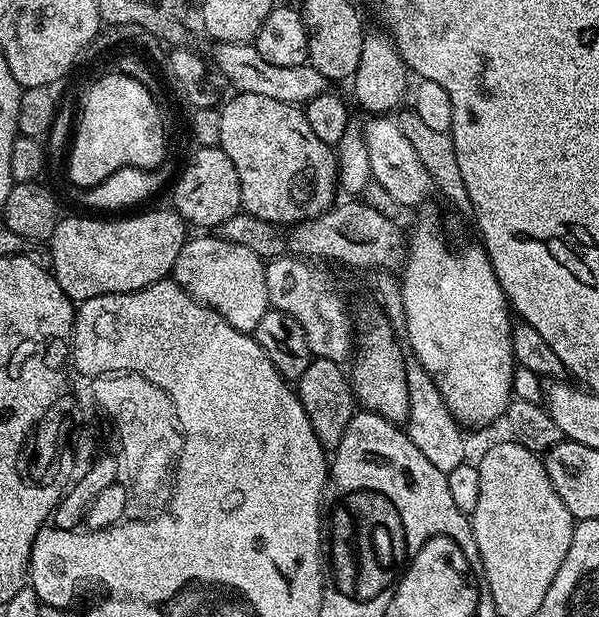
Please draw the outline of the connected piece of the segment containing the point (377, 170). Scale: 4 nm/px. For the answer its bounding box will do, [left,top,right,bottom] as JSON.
[363,116,435,206]

